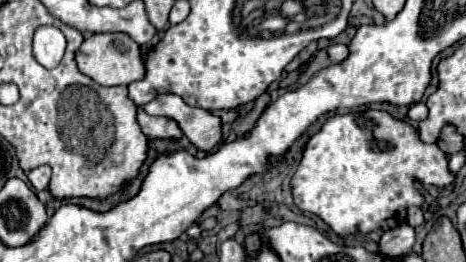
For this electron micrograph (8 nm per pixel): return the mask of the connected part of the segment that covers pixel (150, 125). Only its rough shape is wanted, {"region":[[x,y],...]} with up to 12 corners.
{"region":[[137,110],[147,138],[181,138],[179,124],[171,118],[149,116]]}

